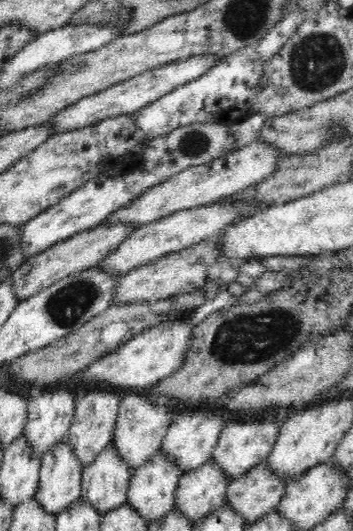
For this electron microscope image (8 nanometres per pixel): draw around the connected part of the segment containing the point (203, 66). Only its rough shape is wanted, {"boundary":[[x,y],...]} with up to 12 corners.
{"boundary":[[218,57],[148,69],[58,112],[52,132],[134,114],[205,75]]}

